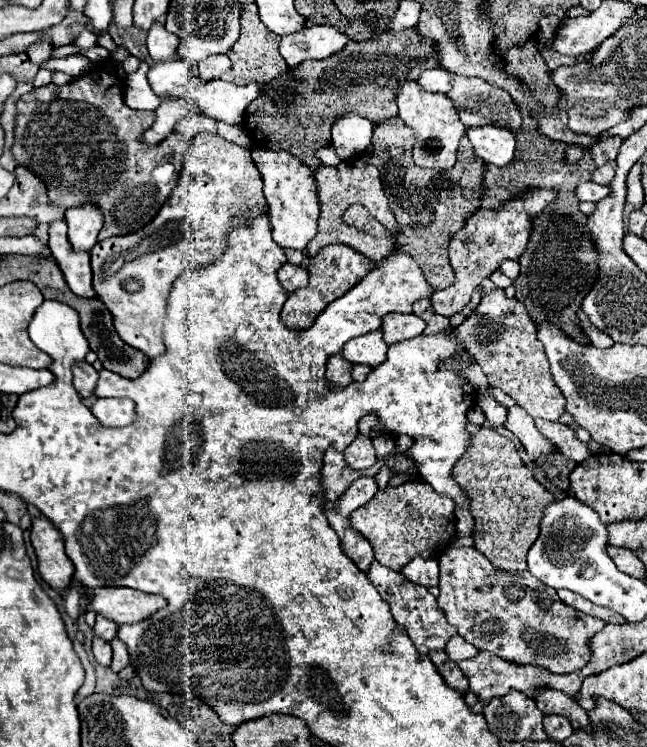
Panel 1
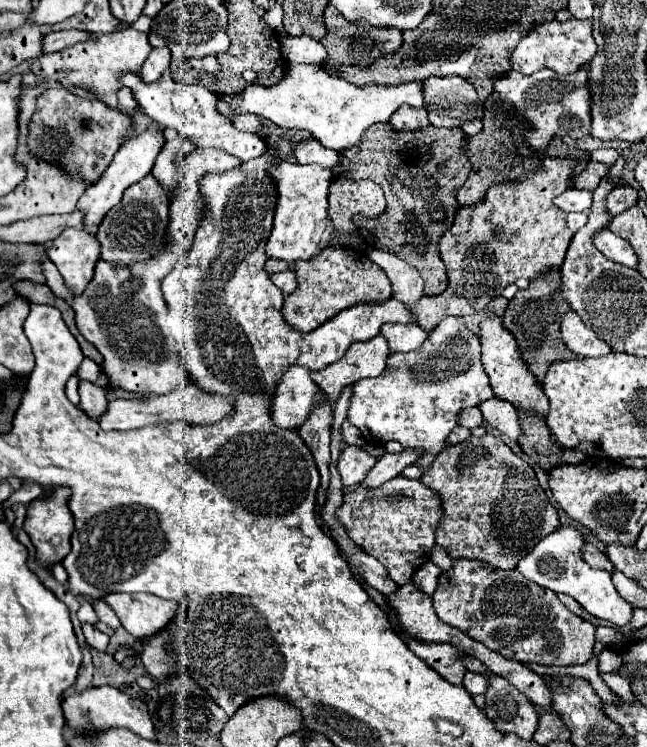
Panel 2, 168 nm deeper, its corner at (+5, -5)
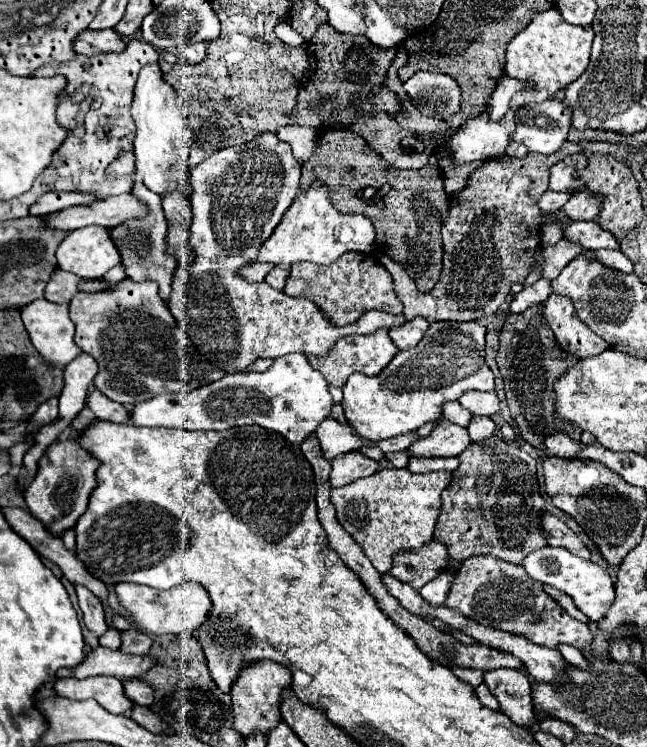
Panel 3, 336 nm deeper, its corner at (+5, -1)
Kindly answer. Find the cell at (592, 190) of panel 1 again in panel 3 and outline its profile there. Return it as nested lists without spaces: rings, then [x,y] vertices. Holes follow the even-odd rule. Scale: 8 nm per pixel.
[[[546,191],[546,193],[540,197],[538,207],[540,207],[542,211],[546,211],[546,213],[556,213],[556,211],[560,211],[560,209],[566,205],[568,197],[570,197],[570,193],[568,193],[568,191],[564,191],[564,193]]]

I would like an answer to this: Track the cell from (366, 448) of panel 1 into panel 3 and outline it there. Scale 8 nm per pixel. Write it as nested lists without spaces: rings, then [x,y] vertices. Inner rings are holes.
[[[358,451],[342,453],[332,459],[332,473],[330,473],[330,485],[342,487],[352,481],[358,481],[362,477],[374,475],[378,469],[378,463]]]

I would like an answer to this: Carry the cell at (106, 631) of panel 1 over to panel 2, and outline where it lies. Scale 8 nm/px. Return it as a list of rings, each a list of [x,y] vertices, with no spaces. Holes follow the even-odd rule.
[[[94,599],[94,601],[92,601],[92,605],[94,605],[94,611],[98,613],[98,619],[100,619],[100,621],[108,623],[112,629],[120,627],[120,621],[118,621],[118,617],[116,617],[116,613],[112,611],[112,607],[110,607],[108,603],[104,603],[102,599]]]

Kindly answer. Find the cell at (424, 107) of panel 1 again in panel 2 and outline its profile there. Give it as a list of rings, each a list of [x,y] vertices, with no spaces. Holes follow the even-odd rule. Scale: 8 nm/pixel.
[[[406,105],[392,113],[390,123],[394,129],[424,129],[430,125],[424,109],[414,109]]]

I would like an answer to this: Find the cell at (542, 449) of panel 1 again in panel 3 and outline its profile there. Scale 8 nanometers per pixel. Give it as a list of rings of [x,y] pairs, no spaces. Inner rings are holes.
[[[470,391],[464,393],[458,399],[472,415],[486,415],[492,417],[500,411],[500,401],[496,393],[482,393],[482,391]]]

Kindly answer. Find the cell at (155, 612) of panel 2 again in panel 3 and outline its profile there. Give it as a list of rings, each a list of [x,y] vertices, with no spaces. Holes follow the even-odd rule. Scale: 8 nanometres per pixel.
[[[118,583],[114,589],[116,589],[120,605],[132,615],[136,629],[146,631],[150,635],[192,633],[206,621],[208,611],[212,607],[208,593],[204,593],[204,589],[198,583],[182,583],[168,591],[144,587],[144,585],[136,585],[136,583]]]

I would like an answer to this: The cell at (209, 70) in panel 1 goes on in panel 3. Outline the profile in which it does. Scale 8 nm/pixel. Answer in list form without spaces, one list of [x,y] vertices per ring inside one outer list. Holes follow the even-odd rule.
[[[196,43],[196,45],[186,45],[182,49],[182,57],[188,61],[188,63],[200,63],[206,55],[206,43]]]

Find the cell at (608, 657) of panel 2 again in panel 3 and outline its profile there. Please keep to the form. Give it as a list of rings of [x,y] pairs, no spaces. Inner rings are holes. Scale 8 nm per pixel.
[[[492,555],[470,557],[462,563],[458,573],[454,575],[444,607],[462,613],[464,617],[480,625],[528,637],[528,641],[536,645],[558,649],[558,645],[566,643],[582,653],[592,653],[594,635],[590,633],[586,623],[580,623],[564,609],[560,609],[560,605],[556,605],[556,601],[548,597],[542,583],[528,577],[526,569],[522,569],[520,565],[504,563]]]

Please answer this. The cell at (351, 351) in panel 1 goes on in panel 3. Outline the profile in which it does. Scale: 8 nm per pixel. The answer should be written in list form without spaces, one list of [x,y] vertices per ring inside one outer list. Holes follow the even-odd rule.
[[[378,329],[378,331],[372,333],[372,335],[348,335],[348,337],[342,337],[328,355],[324,355],[324,357],[308,355],[308,363],[310,363],[316,371],[320,371],[330,385],[342,387],[352,373],[378,375],[378,373],[392,361],[392,357],[394,357],[396,353],[398,353],[398,349],[396,349],[396,345],[392,343],[392,339],[388,337],[388,329]]]

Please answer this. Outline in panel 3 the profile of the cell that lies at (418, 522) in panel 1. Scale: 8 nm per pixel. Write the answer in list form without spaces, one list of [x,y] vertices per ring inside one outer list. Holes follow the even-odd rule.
[[[388,467],[376,471],[372,477],[332,489],[330,499],[336,507],[336,517],[342,527],[364,549],[376,571],[386,573],[392,569],[392,559],[398,551],[416,551],[424,547],[428,539],[432,541],[434,525],[442,505],[440,495],[450,481],[452,473],[448,471],[414,475],[408,469]]]

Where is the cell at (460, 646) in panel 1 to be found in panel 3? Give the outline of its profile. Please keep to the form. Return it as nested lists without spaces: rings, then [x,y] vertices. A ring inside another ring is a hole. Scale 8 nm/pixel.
[[[492,669],[484,673],[484,683],[500,703],[500,711],[516,725],[532,729],[536,723],[530,679],[520,669]]]

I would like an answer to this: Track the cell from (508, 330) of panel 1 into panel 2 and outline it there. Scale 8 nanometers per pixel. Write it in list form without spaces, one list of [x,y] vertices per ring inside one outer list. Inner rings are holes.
[[[498,317],[480,323],[480,341],[482,341],[484,371],[490,377],[490,385],[494,389],[494,395],[502,397],[504,401],[510,401],[514,407],[538,409],[540,413],[546,415],[548,399],[544,397],[542,387],[536,385],[536,379],[532,377],[532,373],[528,373],[528,367],[524,365],[524,359],[520,357],[520,353],[516,349],[516,339],[512,339],[508,329],[502,327],[502,321]]]

